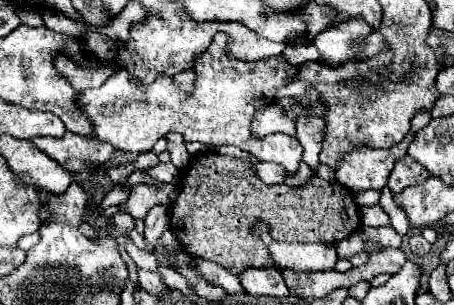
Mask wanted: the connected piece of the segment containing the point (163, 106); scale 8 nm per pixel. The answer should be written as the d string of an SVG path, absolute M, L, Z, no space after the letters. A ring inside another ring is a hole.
M225 34L213 38L211 48L195 58L195 84L191 92L183 92L173 76L159 74L147 88L129 72L115 72L101 88L87 88L79 92L79 110L87 114L95 130L95 138L111 142L117 150L141 154L149 152L153 144L167 132L181 132L185 142L201 142L207 146L233 144L251 152L259 160L281 164L287 172L295 172L303 154L297 138L275 134L263 140L253 140L249 122L257 108L271 104L273 94L287 78L293 76L293 66L283 56L271 56L257 62L245 62L225 52Z

